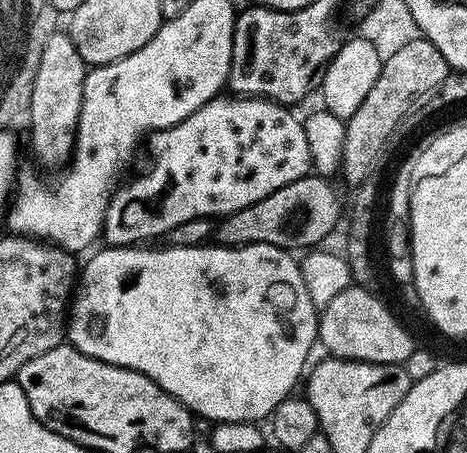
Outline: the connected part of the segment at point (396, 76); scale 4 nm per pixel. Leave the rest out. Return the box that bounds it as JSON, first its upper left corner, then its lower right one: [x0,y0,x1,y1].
[339,37,450,188]

